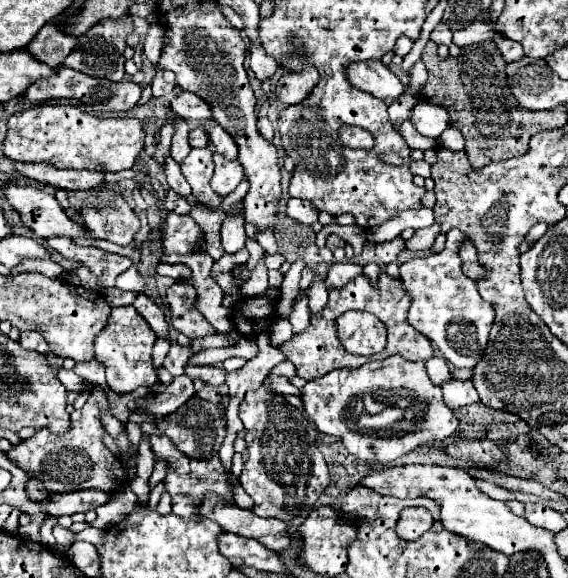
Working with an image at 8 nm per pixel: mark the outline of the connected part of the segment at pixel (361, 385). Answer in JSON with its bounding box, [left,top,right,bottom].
[302,356,458,462]

